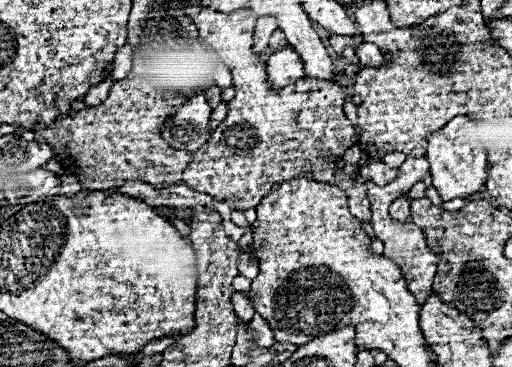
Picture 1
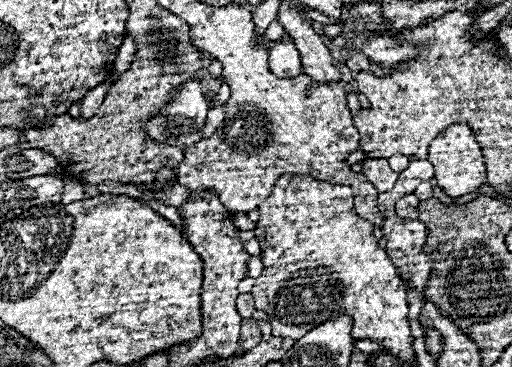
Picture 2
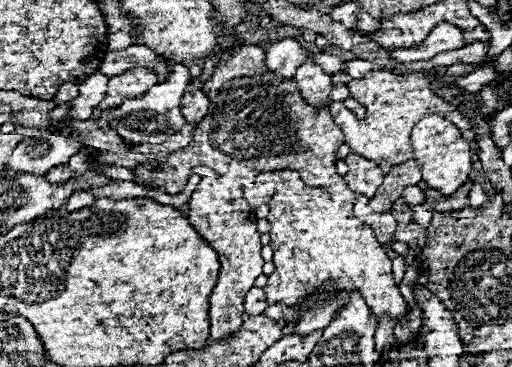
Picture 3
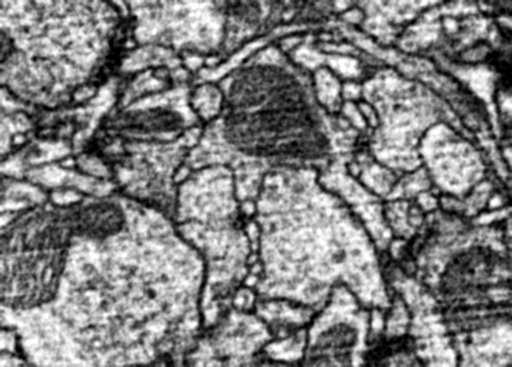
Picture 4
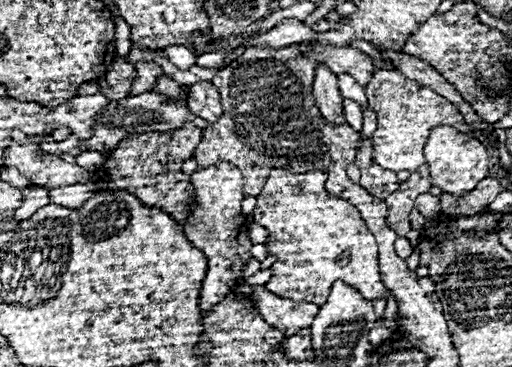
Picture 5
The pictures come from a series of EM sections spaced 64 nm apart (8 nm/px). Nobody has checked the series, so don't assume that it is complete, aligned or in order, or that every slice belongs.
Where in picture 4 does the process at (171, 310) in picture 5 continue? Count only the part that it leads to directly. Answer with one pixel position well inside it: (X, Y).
(107, 286)

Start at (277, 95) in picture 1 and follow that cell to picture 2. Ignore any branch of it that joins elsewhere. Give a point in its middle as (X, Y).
(274, 126)

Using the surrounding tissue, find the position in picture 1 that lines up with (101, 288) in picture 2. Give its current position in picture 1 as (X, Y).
(101, 285)

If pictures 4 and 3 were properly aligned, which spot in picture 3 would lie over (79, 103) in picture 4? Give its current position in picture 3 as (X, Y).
(63, 97)

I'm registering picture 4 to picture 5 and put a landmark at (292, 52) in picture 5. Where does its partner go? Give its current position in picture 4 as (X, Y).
(295, 60)

